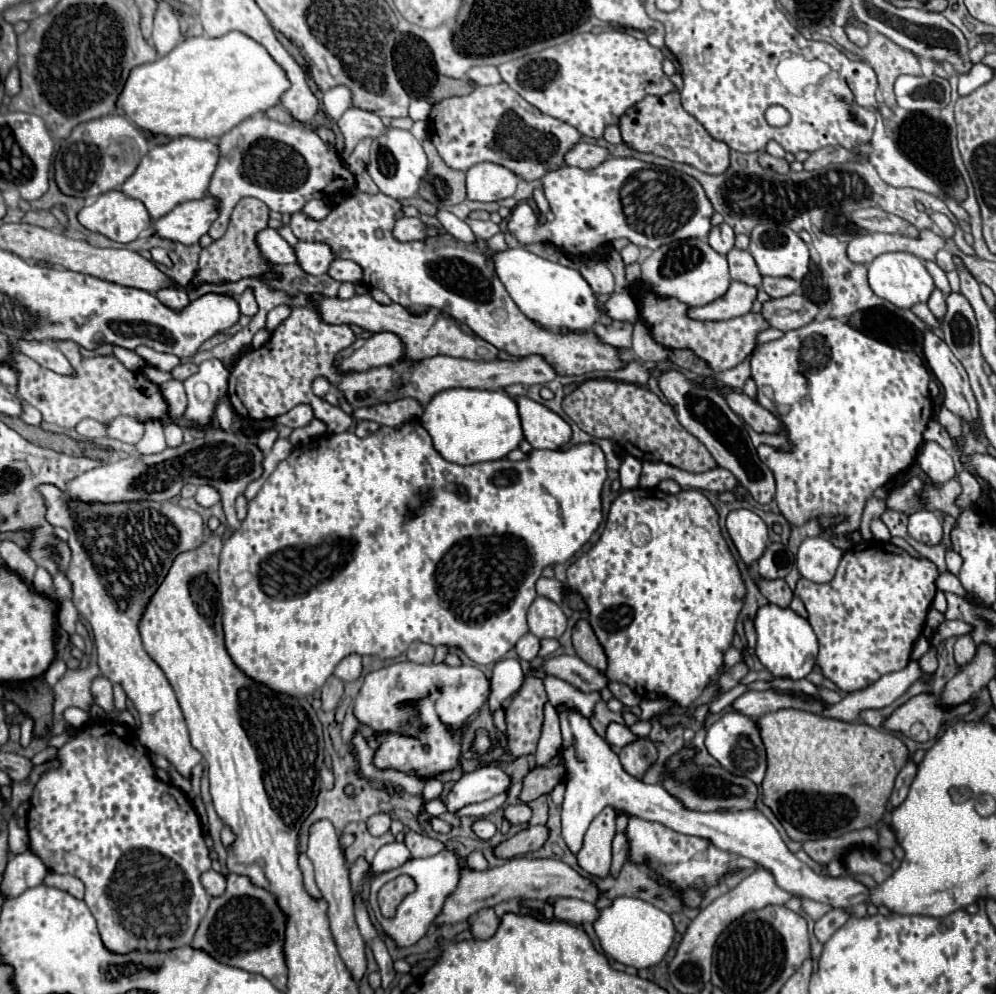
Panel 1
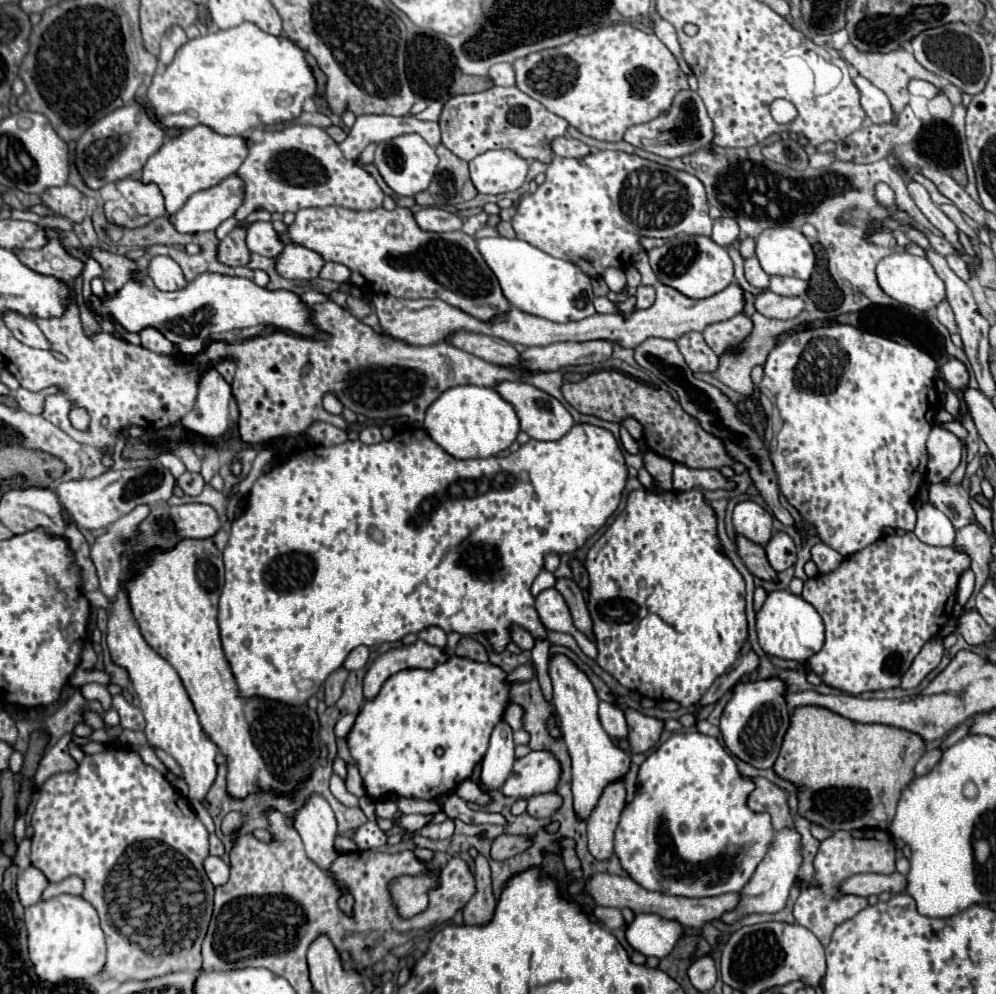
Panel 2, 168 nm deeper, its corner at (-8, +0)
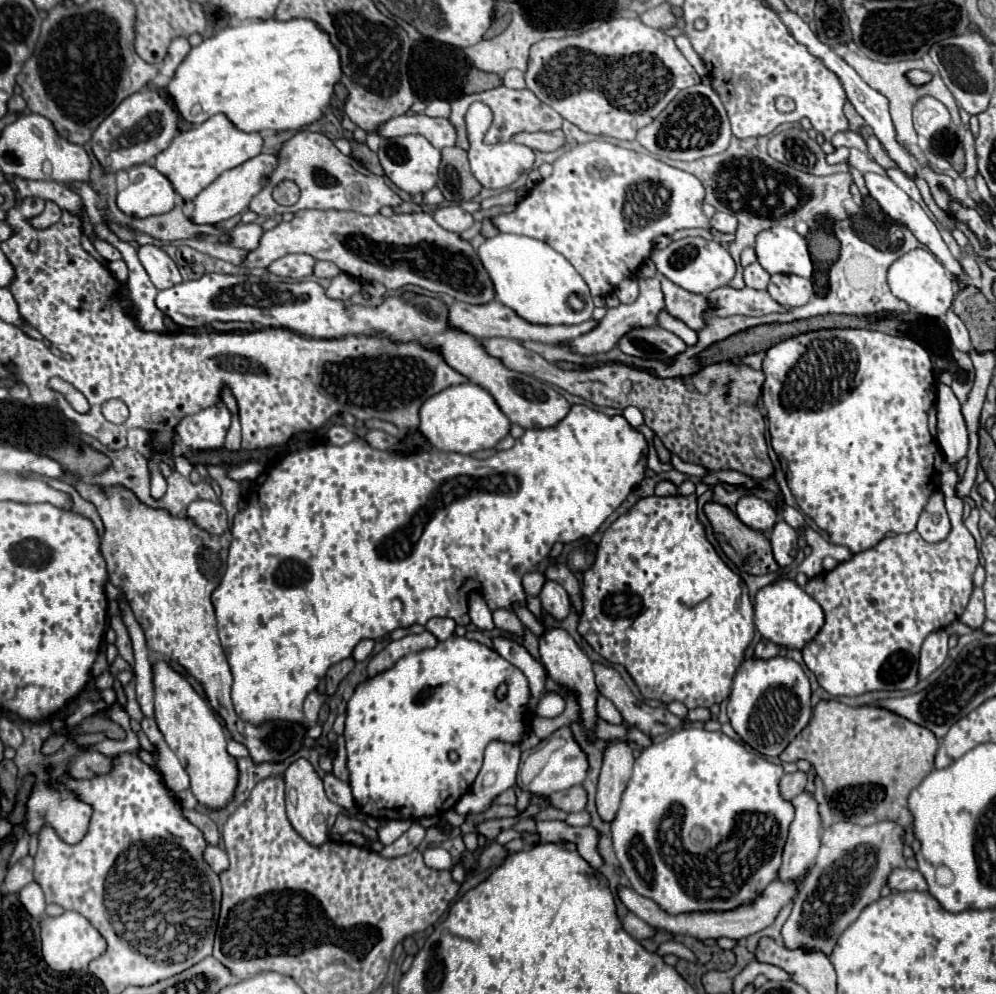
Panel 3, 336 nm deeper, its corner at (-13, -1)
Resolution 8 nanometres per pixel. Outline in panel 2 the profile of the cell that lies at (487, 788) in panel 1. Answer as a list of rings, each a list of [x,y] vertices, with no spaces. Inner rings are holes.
[[[547,750],[529,752],[525,758],[515,760],[509,778],[503,782],[503,796],[531,798],[543,792],[551,792],[557,786],[561,768],[559,762]]]

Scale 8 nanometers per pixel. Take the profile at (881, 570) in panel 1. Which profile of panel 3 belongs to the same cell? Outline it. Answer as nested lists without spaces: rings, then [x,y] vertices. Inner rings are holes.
[[[952,475],[952,477],[942,477],[942,493],[944,493],[945,507],[951,521],[950,535],[948,535],[944,541],[934,543],[934,545],[932,545],[932,543],[926,543],[926,541],[920,537],[920,533],[916,533],[916,531],[912,531],[912,533],[908,533],[908,535],[888,535],[888,537],[884,537],[878,545],[874,545],[874,547],[870,547],[870,549],[866,549],[866,551],[860,551],[860,553],[852,555],[852,559],[848,559],[848,561],[844,561],[844,563],[838,563],[838,567],[834,567],[832,571],[820,573],[820,575],[812,577],[812,579],[806,583],[804,591],[818,601],[818,605],[822,607],[822,611],[824,611],[826,617],[824,617],[824,625],[822,625],[822,629],[818,631],[818,635],[816,635],[810,643],[806,643],[806,647],[802,649],[802,655],[804,655],[806,667],[816,675],[820,687],[826,689],[830,695],[834,695],[834,697],[838,697],[838,695],[854,697],[854,695],[862,695],[862,693],[868,693],[868,691],[912,689],[912,687],[918,683],[918,655],[920,655],[922,641],[924,641],[932,631],[948,627],[948,625],[950,625],[952,621],[956,621],[956,619],[962,615],[962,611],[966,609],[966,603],[968,603],[968,599],[970,599],[970,595],[972,595],[972,589],[974,589],[972,575],[974,575],[974,569],[978,567],[978,549],[976,549],[974,537],[970,535],[970,531],[968,531],[966,525],[962,523],[962,501],[960,501],[960,499],[956,497],[956,493],[954,493],[956,481],[958,481],[958,477],[954,477],[954,475]]]

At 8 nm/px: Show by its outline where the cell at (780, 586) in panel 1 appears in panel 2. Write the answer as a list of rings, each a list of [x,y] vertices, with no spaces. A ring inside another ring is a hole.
[[[737,536],[737,552],[753,576],[765,582],[777,582],[777,572],[769,566],[765,558],[765,550],[761,546],[749,542],[743,536]]]

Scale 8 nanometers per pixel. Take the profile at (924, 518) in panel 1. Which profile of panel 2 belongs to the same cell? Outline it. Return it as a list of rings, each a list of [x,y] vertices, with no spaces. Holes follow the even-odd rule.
[[[925,502],[919,510],[917,510],[917,526],[915,526],[915,536],[929,544],[929,546],[953,546],[955,544],[955,528],[949,522],[949,518],[937,510],[935,506],[931,506],[929,502]]]

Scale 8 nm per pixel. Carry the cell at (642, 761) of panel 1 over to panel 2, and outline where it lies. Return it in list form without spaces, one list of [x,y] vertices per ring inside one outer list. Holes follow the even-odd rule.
[[[627,710],[627,724],[629,724],[629,746],[633,754],[643,754],[651,750],[663,732],[663,722],[657,718],[643,716],[635,710]]]

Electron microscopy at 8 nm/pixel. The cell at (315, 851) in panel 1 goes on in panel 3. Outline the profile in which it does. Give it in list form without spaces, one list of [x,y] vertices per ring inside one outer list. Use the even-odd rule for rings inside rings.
[[[298,759],[290,763],[290,767],[284,771],[284,783],[286,783],[286,813],[292,823],[292,827],[312,845],[320,845],[328,839],[328,831],[332,829],[336,815],[342,811],[336,803],[332,803],[322,787],[322,779],[314,771],[308,759]]]

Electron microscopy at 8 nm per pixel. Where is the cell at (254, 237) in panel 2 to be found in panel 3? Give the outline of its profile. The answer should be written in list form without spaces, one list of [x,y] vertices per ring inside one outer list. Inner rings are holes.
[[[240,223],[234,229],[230,229],[228,235],[230,235],[228,245],[250,251],[250,249],[258,247],[258,241],[260,241],[260,235],[262,235],[262,227],[256,225],[256,223],[250,223],[250,225]]]

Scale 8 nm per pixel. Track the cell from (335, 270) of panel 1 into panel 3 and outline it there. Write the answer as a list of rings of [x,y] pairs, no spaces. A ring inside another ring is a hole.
[[[316,261],[316,265],[314,265],[316,277],[336,277],[338,273],[340,273],[340,269],[330,261]]]

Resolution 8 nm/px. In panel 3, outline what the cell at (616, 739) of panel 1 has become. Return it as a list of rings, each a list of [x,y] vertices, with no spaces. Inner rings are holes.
[[[598,695],[598,699],[596,699],[596,711],[598,711],[600,719],[604,719],[608,723],[614,723],[614,725],[622,725],[624,723],[622,715],[614,707],[614,703],[610,699],[606,699],[604,695]]]

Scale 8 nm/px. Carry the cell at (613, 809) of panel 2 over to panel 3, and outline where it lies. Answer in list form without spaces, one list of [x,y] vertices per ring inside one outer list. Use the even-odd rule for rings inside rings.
[[[610,741],[604,749],[604,761],[596,793],[596,807],[604,821],[612,821],[616,817],[620,797],[632,775],[632,765],[634,755],[630,745],[626,741]]]

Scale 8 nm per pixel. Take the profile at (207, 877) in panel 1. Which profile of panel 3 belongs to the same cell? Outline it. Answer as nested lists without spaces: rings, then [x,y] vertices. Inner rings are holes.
[[[208,845],[208,847],[204,849],[204,861],[206,861],[216,873],[228,869],[228,855],[226,855],[224,849],[220,849],[220,847],[216,847],[216,845]]]

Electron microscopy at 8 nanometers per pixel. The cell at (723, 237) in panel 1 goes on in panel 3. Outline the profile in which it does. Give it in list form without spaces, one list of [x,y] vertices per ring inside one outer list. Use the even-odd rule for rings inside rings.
[[[714,213],[710,223],[712,223],[712,227],[716,227],[722,233],[734,233],[738,227],[738,221],[734,219],[734,215],[728,215],[728,213]]]

